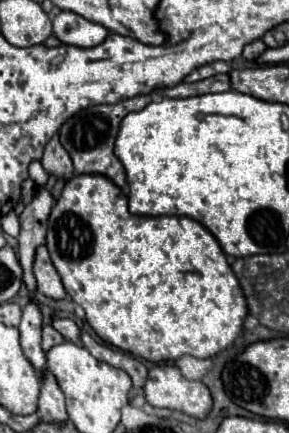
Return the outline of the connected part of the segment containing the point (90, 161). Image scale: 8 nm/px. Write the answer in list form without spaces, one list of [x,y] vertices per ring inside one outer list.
[[[142,94],[142,96],[134,96],[134,98],[122,100],[118,104],[110,104],[110,106],[92,106],[92,108],[78,112],[66,124],[62,124],[60,140],[72,156],[76,174],[104,174],[116,186],[120,186],[124,194],[128,194],[126,170],[114,154],[114,142],[118,138],[118,128],[120,128],[120,122],[124,120],[124,116],[130,114],[130,112],[138,112],[138,110],[146,108],[146,104],[150,104],[150,102],[152,102],[150,94]]]

